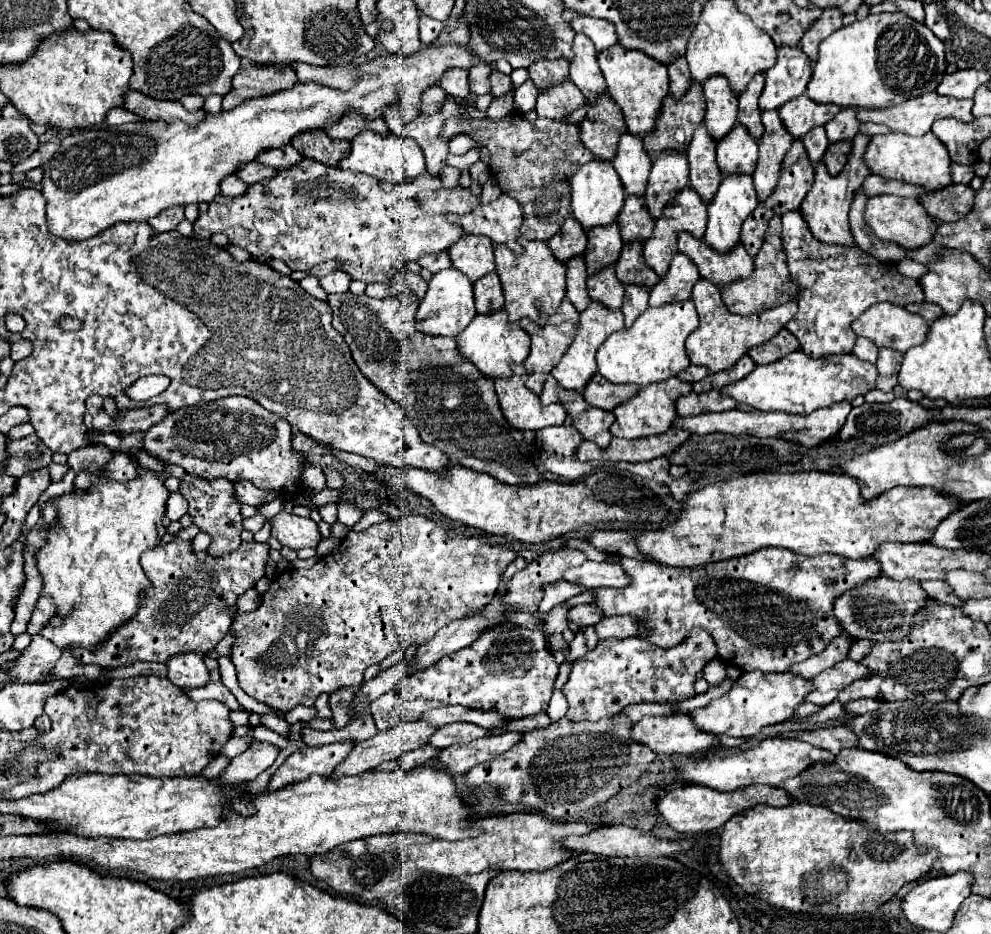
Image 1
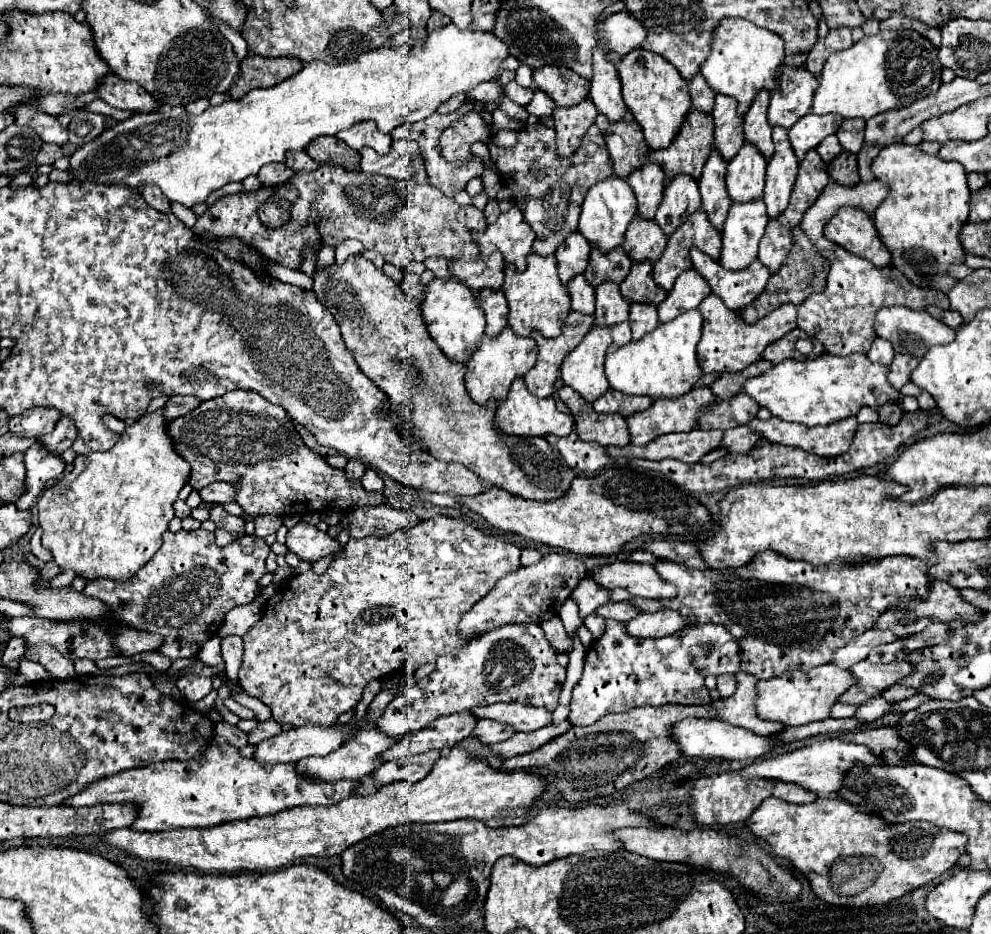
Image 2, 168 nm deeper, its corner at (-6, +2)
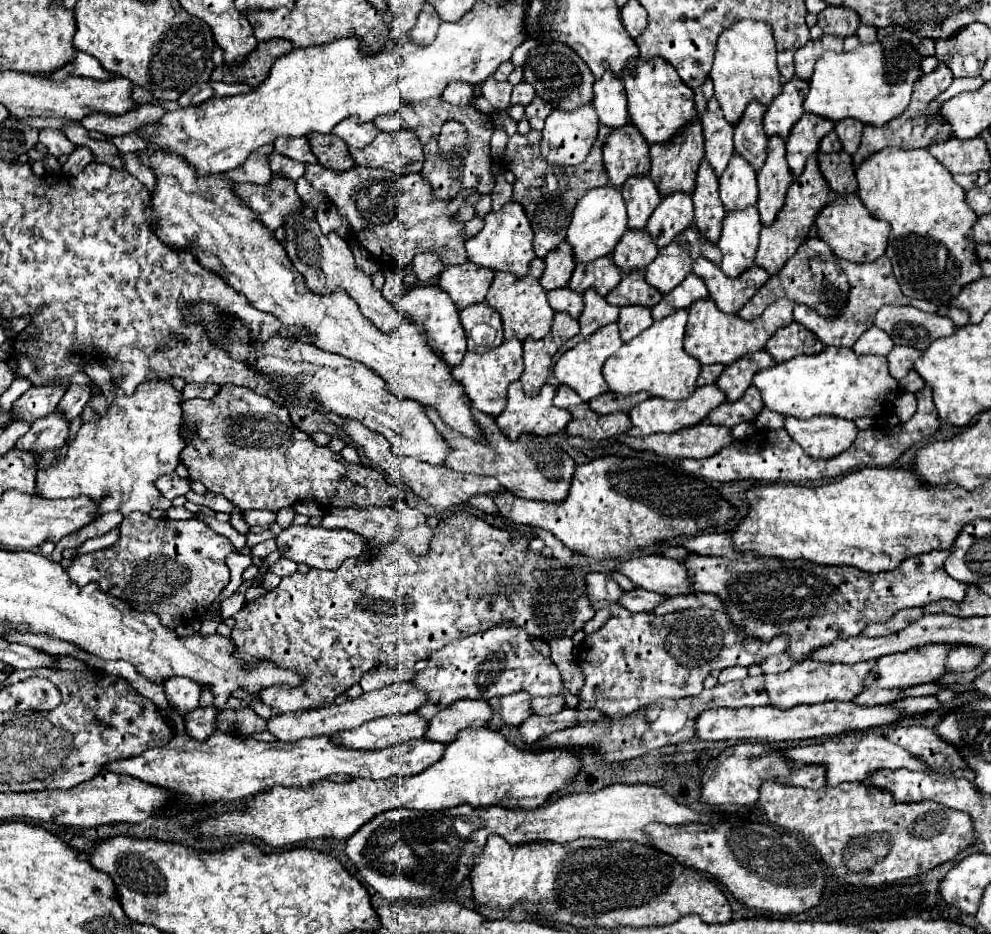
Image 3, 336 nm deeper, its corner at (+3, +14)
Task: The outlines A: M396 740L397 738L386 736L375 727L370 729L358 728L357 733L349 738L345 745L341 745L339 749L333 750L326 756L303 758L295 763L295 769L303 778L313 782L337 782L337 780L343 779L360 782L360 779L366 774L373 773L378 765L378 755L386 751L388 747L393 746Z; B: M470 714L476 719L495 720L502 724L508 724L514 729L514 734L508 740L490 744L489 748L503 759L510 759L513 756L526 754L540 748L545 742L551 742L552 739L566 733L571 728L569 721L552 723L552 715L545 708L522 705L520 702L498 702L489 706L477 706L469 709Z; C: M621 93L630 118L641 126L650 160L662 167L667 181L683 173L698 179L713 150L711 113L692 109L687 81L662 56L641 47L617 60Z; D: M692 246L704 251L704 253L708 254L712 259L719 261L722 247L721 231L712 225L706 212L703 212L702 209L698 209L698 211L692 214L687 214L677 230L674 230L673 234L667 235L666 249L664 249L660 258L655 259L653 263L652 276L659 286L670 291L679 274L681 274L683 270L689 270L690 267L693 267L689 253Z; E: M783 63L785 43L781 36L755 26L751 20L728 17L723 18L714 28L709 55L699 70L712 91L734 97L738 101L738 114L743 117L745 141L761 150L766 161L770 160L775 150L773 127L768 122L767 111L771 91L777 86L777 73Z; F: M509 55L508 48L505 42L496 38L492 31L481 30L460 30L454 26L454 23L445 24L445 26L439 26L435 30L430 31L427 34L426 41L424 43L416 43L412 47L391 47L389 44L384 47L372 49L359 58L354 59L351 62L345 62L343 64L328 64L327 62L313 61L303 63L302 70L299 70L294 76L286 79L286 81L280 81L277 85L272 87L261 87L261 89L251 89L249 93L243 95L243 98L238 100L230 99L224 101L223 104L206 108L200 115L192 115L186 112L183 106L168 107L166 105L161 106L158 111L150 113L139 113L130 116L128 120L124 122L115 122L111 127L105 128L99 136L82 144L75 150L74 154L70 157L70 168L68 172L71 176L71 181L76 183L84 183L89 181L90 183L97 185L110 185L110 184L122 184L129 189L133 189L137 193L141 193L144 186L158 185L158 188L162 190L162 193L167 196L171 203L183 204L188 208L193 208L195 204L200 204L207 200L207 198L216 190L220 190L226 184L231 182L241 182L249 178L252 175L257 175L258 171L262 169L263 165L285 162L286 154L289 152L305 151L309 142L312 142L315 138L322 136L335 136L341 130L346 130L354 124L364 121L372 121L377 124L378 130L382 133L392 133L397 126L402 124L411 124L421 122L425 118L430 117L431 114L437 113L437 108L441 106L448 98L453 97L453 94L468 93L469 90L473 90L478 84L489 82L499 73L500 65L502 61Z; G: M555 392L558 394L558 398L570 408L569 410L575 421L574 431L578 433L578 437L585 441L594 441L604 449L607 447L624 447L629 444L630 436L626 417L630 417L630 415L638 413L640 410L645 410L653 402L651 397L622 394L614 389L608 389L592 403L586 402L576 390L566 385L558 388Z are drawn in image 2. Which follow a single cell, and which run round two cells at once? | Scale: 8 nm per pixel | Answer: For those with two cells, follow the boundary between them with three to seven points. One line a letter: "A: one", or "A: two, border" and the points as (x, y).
A: one
B: two, border (551, 723), (528, 732), (514, 731)
C: two, border (691, 108), (667, 146), (649, 151)
D: one
E: two, border (770, 91), (764, 88), (761, 89), (753, 97), (743, 117)
F: one
G: two, border (591, 403), (590, 405), (598, 412), (617, 412), (625, 419)

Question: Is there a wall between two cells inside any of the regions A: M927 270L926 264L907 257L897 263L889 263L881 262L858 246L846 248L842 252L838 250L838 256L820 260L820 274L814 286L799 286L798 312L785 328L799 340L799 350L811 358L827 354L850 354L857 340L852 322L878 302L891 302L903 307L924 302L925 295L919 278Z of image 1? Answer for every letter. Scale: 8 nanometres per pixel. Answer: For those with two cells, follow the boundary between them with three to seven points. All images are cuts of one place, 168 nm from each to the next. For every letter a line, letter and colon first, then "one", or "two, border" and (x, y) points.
A: two, border (896, 263), (895, 267), (903, 275), (918, 280)

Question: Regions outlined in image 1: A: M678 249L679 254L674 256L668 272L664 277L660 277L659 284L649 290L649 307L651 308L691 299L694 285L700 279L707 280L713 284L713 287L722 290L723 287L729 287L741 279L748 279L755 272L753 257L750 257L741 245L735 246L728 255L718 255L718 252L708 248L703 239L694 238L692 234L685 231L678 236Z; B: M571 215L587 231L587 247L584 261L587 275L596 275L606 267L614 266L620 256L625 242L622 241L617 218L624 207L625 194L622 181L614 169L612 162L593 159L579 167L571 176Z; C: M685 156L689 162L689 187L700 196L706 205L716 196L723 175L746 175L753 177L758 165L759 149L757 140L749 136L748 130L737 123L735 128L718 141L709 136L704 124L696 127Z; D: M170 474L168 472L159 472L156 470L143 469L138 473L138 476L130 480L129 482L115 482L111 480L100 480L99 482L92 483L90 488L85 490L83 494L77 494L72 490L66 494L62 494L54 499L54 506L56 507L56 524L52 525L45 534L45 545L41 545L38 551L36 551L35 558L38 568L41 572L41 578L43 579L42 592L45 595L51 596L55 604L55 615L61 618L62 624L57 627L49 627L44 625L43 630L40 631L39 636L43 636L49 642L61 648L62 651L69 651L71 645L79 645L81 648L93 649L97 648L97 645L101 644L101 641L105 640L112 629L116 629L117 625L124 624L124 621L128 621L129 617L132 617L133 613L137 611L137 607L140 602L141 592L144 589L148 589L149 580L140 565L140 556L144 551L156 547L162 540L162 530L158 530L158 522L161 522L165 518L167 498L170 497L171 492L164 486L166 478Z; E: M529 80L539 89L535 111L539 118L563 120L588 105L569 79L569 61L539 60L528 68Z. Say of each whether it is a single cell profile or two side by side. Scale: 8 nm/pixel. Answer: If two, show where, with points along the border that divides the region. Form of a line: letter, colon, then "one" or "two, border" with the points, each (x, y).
A: two, border (679, 252), (681, 251), (693, 263), (701, 278)
B: two, border (616, 223), (611, 223), (608, 226), (592, 227), (587, 231)
C: two, border (716, 141), (716, 162), (722, 175)
D: one
E: two, border (568, 79), (546, 90), (539, 91)

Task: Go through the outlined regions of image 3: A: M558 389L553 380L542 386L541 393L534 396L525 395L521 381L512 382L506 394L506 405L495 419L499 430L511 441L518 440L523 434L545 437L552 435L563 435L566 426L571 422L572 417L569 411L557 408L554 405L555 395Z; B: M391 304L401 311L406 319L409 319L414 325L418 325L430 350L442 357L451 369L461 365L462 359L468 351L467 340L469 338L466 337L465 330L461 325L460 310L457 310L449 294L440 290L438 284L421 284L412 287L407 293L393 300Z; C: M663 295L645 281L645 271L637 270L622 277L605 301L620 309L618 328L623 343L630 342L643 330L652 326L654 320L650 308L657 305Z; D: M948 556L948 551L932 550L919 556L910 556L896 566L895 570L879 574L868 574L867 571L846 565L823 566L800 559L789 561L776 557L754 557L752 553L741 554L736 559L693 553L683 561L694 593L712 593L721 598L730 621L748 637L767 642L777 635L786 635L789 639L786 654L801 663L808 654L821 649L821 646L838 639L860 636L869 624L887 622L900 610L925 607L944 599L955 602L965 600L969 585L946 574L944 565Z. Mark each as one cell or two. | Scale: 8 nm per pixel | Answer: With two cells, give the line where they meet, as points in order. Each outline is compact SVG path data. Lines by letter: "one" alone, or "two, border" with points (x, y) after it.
A: one
B: one
C: two, border (619, 308), (625, 305), (642, 305), (649, 309)
D: one

